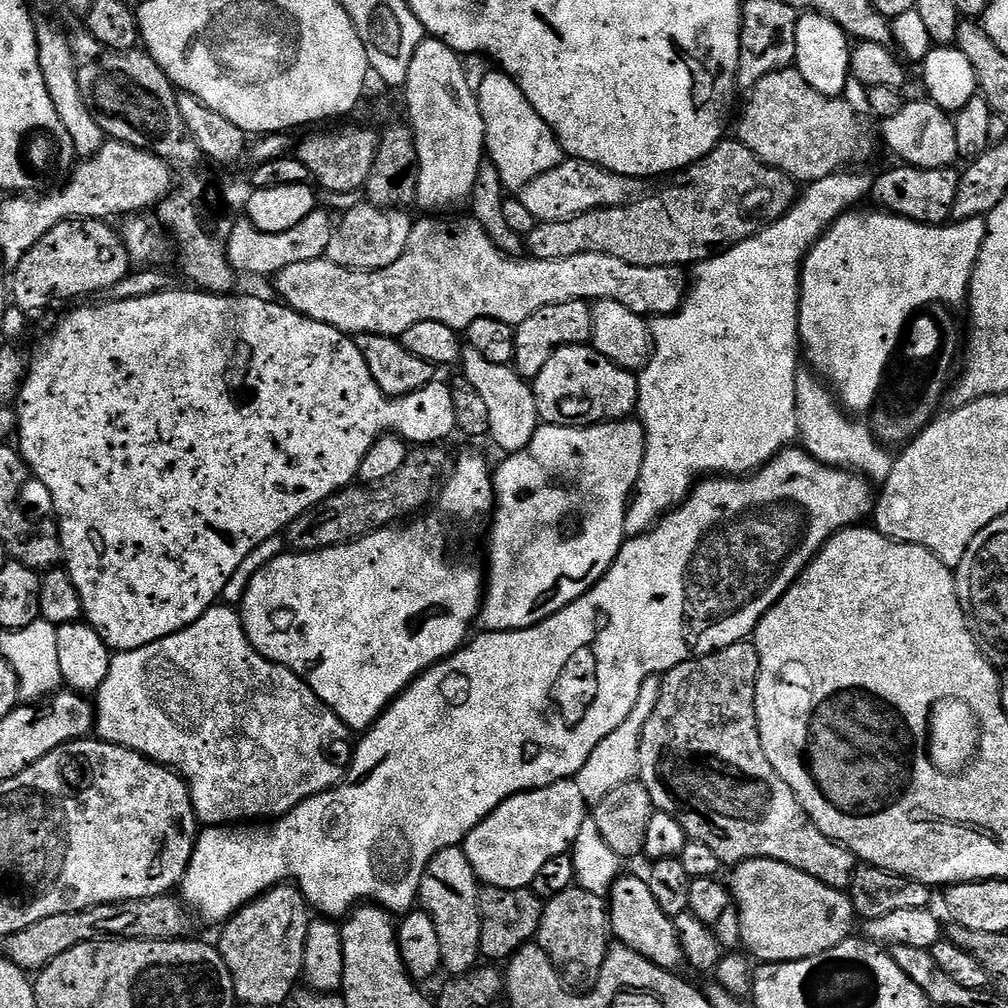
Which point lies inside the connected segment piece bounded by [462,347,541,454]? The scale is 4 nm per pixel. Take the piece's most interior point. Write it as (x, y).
(514, 418)

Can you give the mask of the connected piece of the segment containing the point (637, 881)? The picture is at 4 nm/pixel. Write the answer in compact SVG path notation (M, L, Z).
M624 874L614 882L610 893L608 919L612 921L612 936L619 943L630 946L630 950L654 962L654 966L662 966L662 970L674 973L681 971L684 955L678 942L676 921L673 917L662 914L662 906L658 906L654 894L650 894L650 886L643 875Z

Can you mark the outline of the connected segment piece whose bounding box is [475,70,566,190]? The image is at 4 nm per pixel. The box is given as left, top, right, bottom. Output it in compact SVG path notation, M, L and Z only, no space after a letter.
M491 70L481 78L475 89L476 101L484 123L484 147L487 159L498 170L500 183L508 190L525 188L538 174L554 170L566 153L561 148L558 138L546 126L546 122L530 106L526 94L514 83L505 72Z

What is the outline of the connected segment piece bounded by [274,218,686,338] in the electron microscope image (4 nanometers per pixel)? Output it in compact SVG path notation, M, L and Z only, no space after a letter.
M424 218L428 220L417 219L412 225L412 233L410 234L410 242L406 242L406 250L402 250L402 258L398 258L398 262L394 262L388 268L382 270L374 270L373 272L354 272L351 268L343 268L328 259L315 260L314 262L298 262L294 266L286 266L286 270L282 270L275 277L274 283L280 291L279 299L288 307L301 312L306 318L310 318L314 322L322 322L326 326L334 326L339 332L346 332L353 337L365 336L366 334L382 334L383 336L394 336L399 338L406 330L410 330L410 326L414 326L414 322L442 322L446 326L457 330L467 330L470 322L474 322L478 318L498 318L502 322L513 326L526 322L526 318L530 318L530 314L538 314L538 310L542 310L542 306L558 306L558 302L574 302L575 300L587 300L595 302L597 300L609 300L610 302L622 302L622 306L626 306L626 310L634 310L634 314L645 318L655 318L658 316L670 316L677 312L680 305L684 302L686 295L686 276L680 268L663 268L662 266L634 266L630 262L622 262L622 258L610 258L610 254L594 254L587 252L586 254L574 254L574 258L554 258L553 260L533 260L531 258L513 258L507 256L505 252L500 252L494 246L494 242L486 234L486 230L482 230L482 226L477 220L465 218L465 220L444 220L448 218Z

